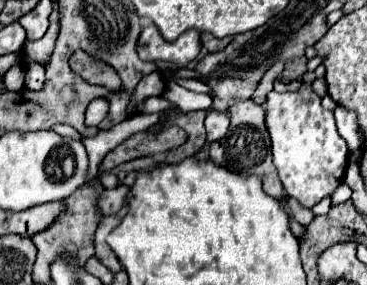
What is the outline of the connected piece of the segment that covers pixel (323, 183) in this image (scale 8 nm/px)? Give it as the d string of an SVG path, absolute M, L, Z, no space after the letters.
M301 83L297 91L285 91L285 93L271 91L263 109L265 109L265 125L271 137L273 163L279 171L279 177L287 195L297 199L303 207L309 207L309 209L317 205L321 199L331 197L337 185L343 181L343 175L347 169L347 145L337 133L333 111L323 109L321 97L311 89L311 83Z

